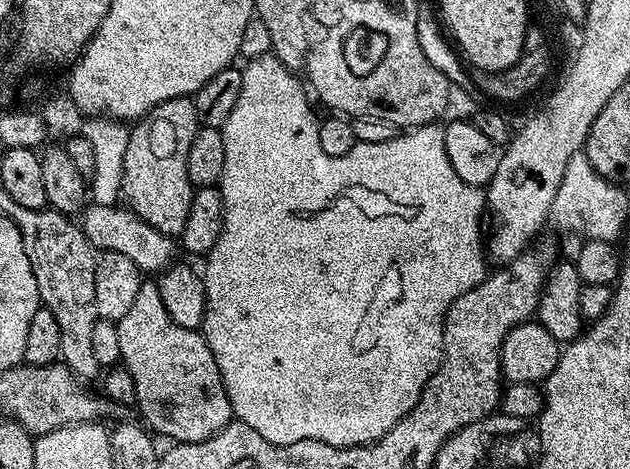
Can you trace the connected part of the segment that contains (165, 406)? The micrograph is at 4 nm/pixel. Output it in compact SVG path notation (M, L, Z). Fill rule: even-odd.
M154 281L140 285L129 312L117 325L121 362L129 376L133 376L138 417L148 431L164 434L175 444L200 442L212 438L232 421L229 396L209 344L199 330L181 328L165 312L165 303Z

